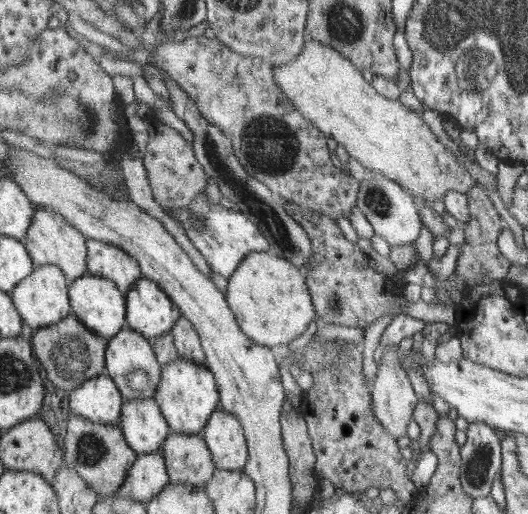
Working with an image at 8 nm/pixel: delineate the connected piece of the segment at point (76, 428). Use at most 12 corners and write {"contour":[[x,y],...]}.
{"contour":[[70,412],[65,465],[101,497],[123,486],[139,454],[120,422]]}

